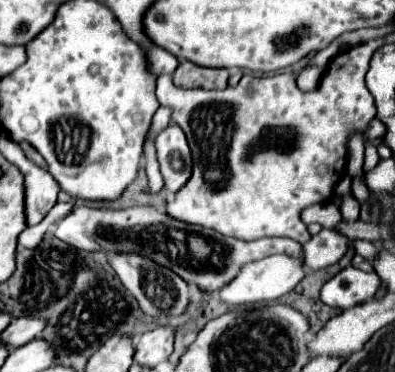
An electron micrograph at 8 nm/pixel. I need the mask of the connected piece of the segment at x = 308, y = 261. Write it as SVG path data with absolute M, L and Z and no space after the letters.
M322 228L303 245L305 266L317 270L335 264L344 256L348 245L349 240L345 236Z

